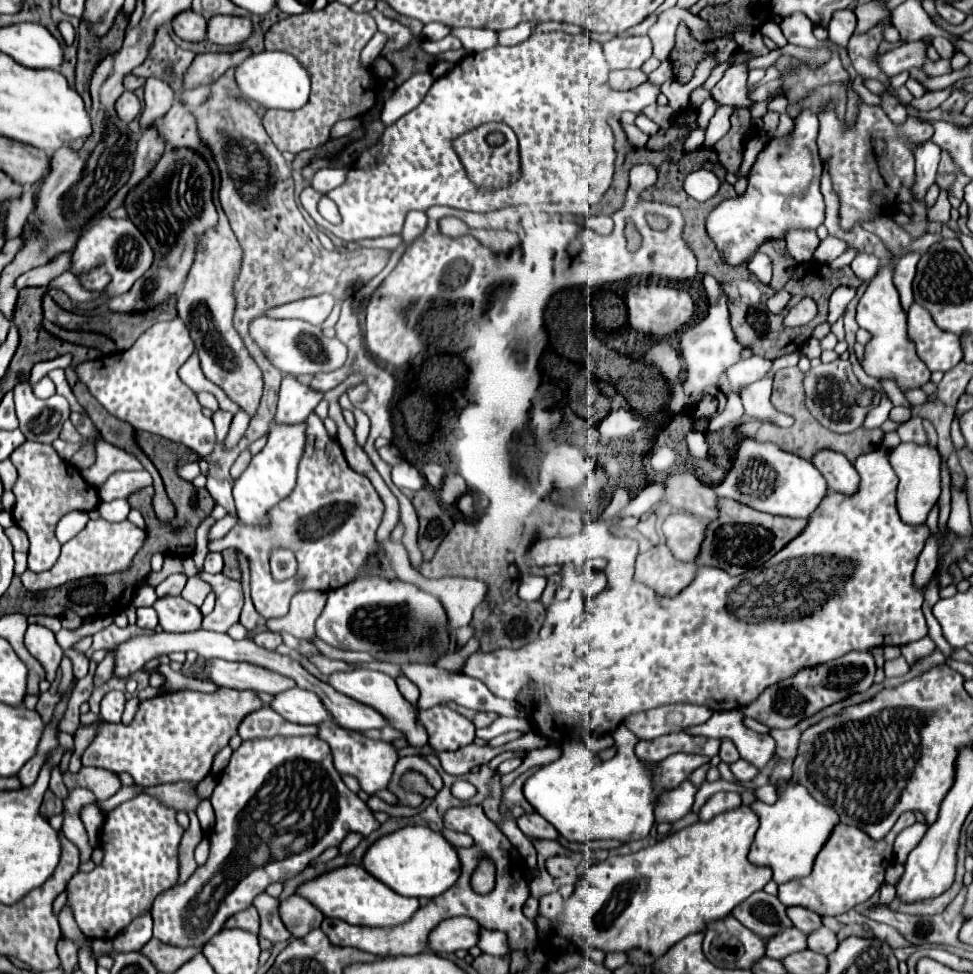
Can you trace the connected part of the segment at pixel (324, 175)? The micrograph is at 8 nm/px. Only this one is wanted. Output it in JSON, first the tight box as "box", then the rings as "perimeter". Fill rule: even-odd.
{"box":[310,168,346,192],"perimeter":[[[338,168],[338,170],[318,170],[312,180],[310,180],[310,186],[318,192],[330,192],[332,188],[340,186],[344,182],[344,176],[346,176],[346,170]]]}

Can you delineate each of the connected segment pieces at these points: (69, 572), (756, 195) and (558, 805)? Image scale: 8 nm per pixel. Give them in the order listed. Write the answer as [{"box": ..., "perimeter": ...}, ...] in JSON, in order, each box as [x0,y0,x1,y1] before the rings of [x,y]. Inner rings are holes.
[{"box":[22,518,144,590],"perimeter":[[[104,518],[98,520],[90,520],[86,524],[86,528],[82,532],[78,532],[72,540],[68,540],[62,546],[62,554],[58,558],[58,562],[48,570],[48,572],[32,572],[26,570],[22,574],[22,584],[26,590],[48,590],[48,588],[56,588],[62,586],[70,580],[78,580],[78,578],[86,578],[86,576],[100,576],[100,574],[114,574],[120,572],[124,568],[130,566],[134,554],[142,548],[144,544],[144,530],[140,530],[138,526],[134,526],[132,522],[124,520],[124,522],[108,522]]]},{"box":[708,110,824,266],"perimeter":[[[804,110],[794,124],[794,132],[786,140],[772,140],[758,154],[748,174],[746,194],[724,200],[708,216],[708,234],[712,234],[724,260],[734,266],[750,260],[764,240],[784,238],[788,228],[818,228],[824,222],[824,200],[820,194],[822,158],[816,146],[818,118]]]},{"box":[524,726,708,843],"perimeter":[[[618,726],[618,752],[612,760],[602,762],[582,742],[568,742],[564,744],[564,752],[556,762],[542,766],[526,780],[524,796],[534,806],[534,810],[544,820],[554,824],[558,834],[566,840],[580,843],[610,838],[624,842],[642,840],[654,826],[654,808],[658,802],[656,798],[662,792],[676,788],[694,768],[706,764],[708,760],[704,760],[704,756],[674,754],[664,762],[656,762],[656,766],[650,770],[636,758],[636,744],[638,736],[634,736],[624,726]]]}]

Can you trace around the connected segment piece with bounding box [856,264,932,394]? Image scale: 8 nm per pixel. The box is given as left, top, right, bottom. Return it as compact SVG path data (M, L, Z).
M884 264L878 274L868 284L864 296L858 302L856 320L860 328L870 332L870 342L864 348L864 356L860 360L862 370L868 376L874 376L878 380L894 380L902 394L914 388L922 388L926 382L930 382L930 370L924 362L918 360L914 344L908 340L908 324L906 324L906 312L900 304L898 290L892 284L892 268L894 264Z

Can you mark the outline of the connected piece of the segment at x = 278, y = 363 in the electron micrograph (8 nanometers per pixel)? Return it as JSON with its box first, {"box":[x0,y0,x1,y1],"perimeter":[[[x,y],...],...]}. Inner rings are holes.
{"box":[248,316,346,374],"perimeter":[[[258,316],[250,320],[248,334],[260,346],[264,356],[282,372],[288,374],[316,374],[316,372],[332,372],[342,368],[346,360],[346,346],[336,338],[322,336],[322,330],[304,320],[274,320],[268,316]]]}

